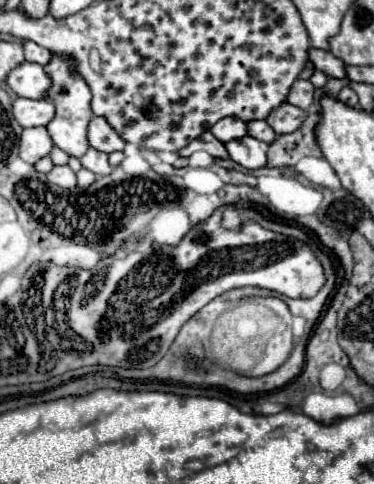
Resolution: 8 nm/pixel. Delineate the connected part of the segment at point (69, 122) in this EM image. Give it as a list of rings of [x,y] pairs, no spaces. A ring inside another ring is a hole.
[[[53,53],[51,61],[43,67],[45,73],[51,79],[51,87],[47,91],[47,99],[51,99],[55,103],[55,117],[47,123],[47,131],[49,137],[53,139],[53,143],[57,147],[61,147],[63,151],[67,151],[73,157],[81,157],[87,147],[87,125],[93,119],[93,111],[91,111],[91,91],[87,87],[87,83],[83,81],[83,77],[77,71],[77,61],[73,57],[61,57],[57,53]]]

